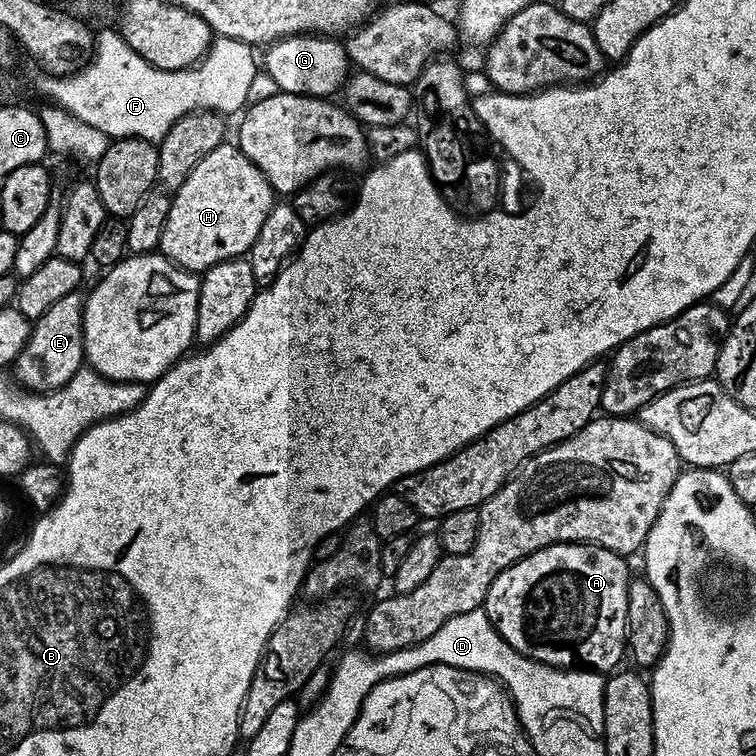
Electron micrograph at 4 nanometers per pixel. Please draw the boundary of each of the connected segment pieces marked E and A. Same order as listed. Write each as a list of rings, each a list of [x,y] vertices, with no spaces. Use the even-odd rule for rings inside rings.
[[[79,291],[66,294],[46,310],[32,325],[26,346],[18,354],[14,371],[25,389],[33,392],[52,392],[74,378],[84,359],[84,301]]]
[[[579,542],[552,544],[549,548],[538,550],[526,558],[514,562],[514,566],[502,570],[502,574],[498,574],[498,578],[494,578],[494,582],[490,582],[490,590],[484,599],[482,611],[486,613],[488,620],[498,630],[498,634],[514,651],[521,652],[524,656],[528,656],[540,664],[549,664],[551,668],[567,669],[571,669],[573,666],[583,666],[585,669],[595,670],[601,674],[611,673],[621,667],[620,659],[626,656],[628,647],[628,582],[630,573],[628,573],[628,564],[624,560],[627,559],[621,553],[611,552],[610,549],[602,548],[598,544],[581,544]]]

